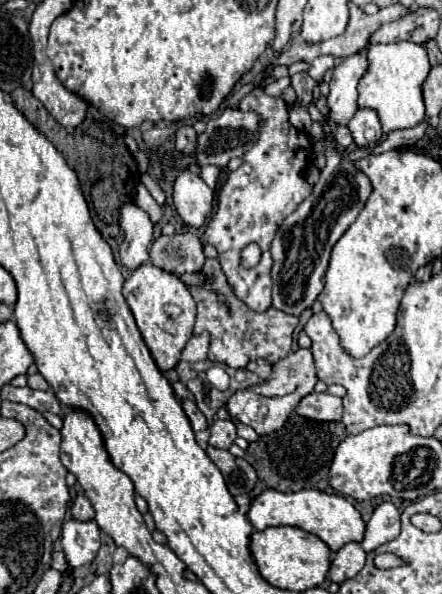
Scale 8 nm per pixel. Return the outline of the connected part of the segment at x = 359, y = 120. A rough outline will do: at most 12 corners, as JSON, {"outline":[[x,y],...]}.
{"outline":[[358,110],[348,122],[354,144],[374,146],[382,138],[372,110]]}

